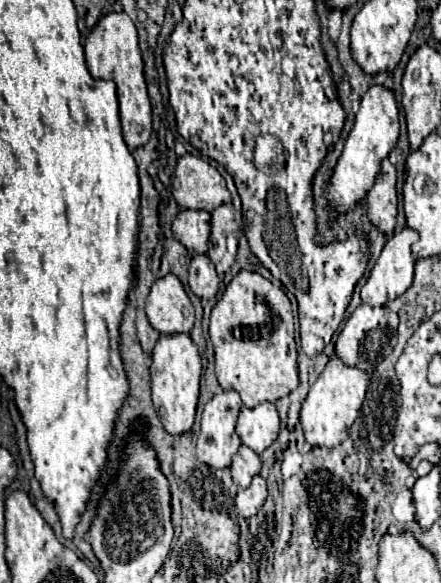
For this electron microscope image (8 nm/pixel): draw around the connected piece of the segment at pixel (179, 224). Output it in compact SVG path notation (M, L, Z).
M182 209L172 223L172 233L190 253L206 253L210 237L210 213Z

